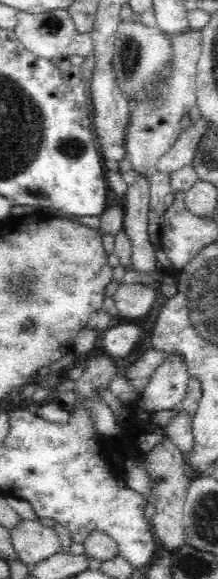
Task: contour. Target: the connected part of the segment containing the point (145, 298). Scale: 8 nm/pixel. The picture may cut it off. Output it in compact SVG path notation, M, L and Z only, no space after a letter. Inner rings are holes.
M121 283L114 293L113 299L117 314L124 318L144 317L156 300L155 289L142 283Z

